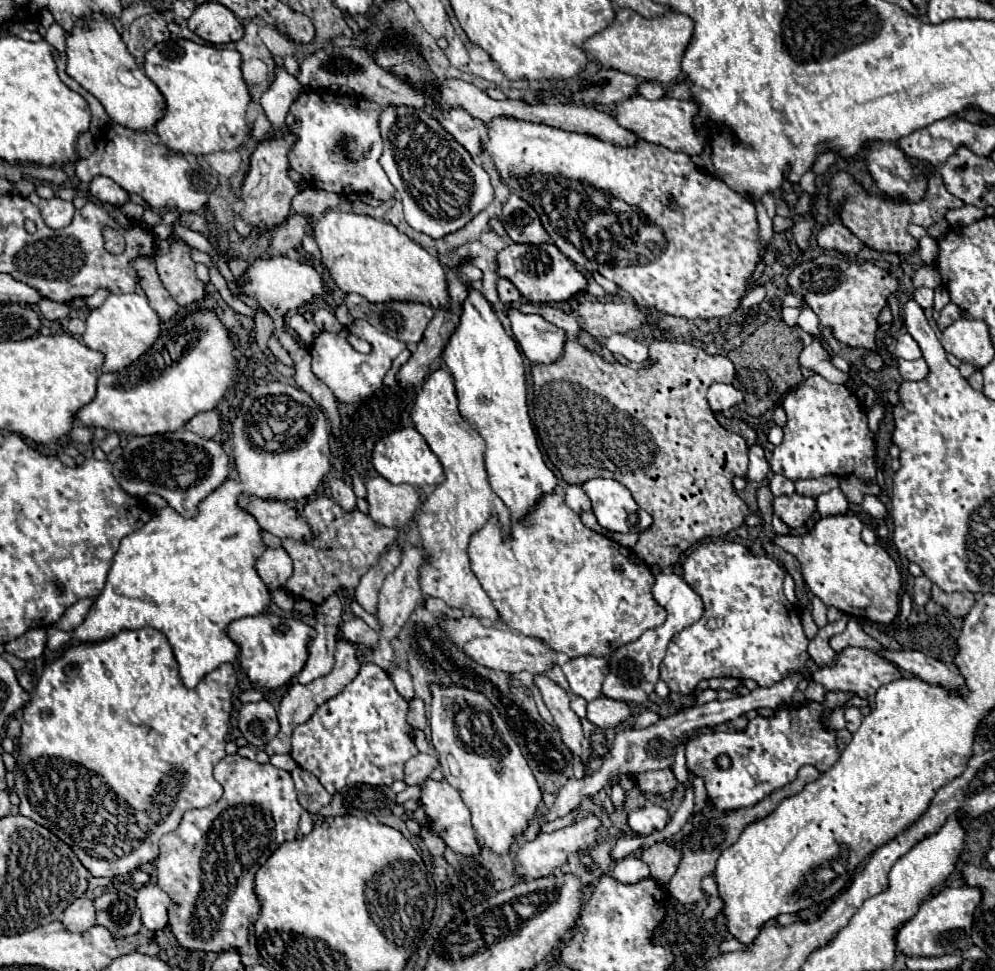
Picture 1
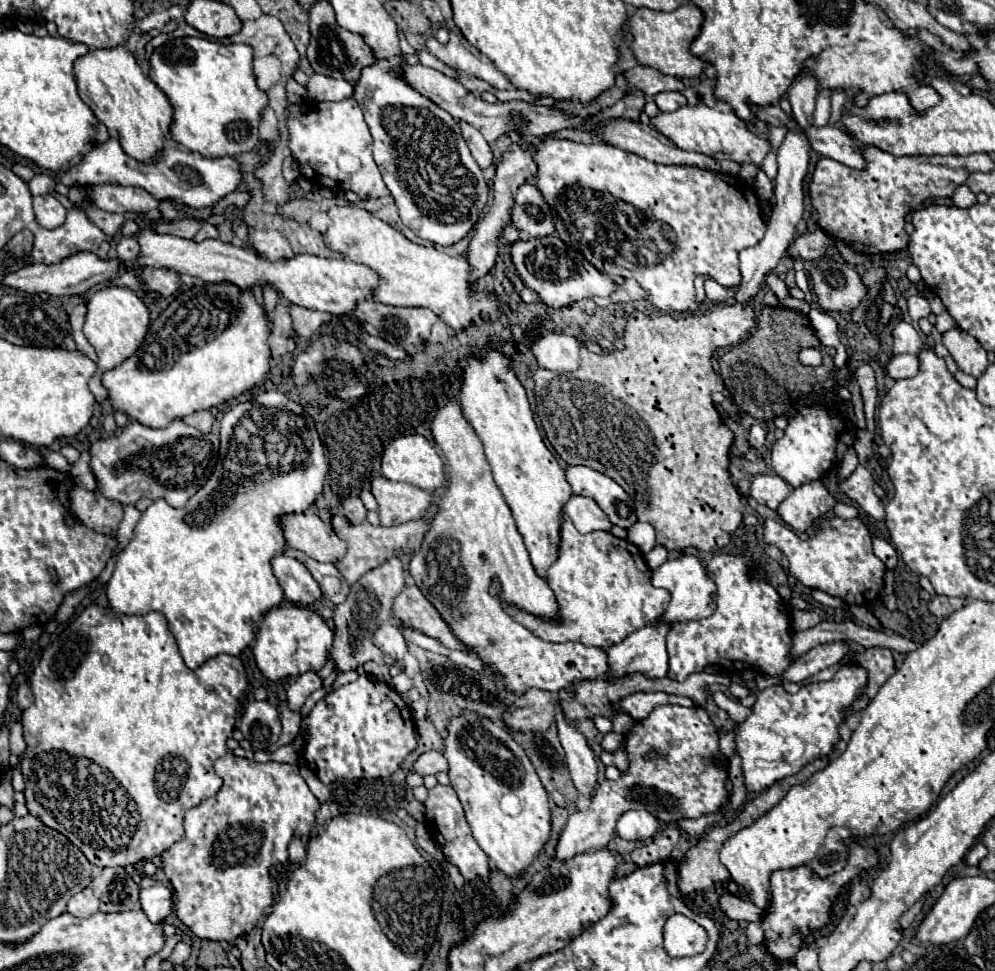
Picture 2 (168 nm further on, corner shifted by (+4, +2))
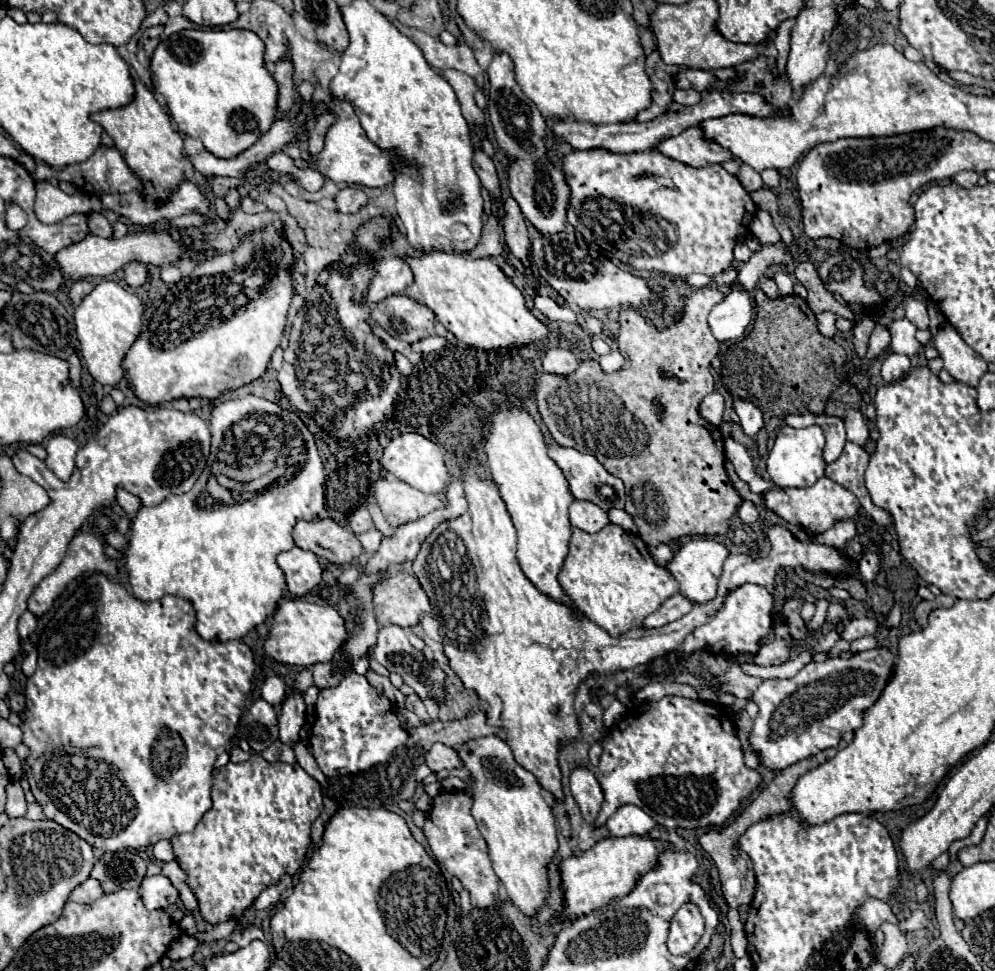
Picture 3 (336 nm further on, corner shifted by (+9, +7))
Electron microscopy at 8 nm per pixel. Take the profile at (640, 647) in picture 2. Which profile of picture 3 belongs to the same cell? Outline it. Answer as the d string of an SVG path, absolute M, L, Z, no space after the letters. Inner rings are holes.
M674 594L674 596L670 596L662 606L660 606L660 610L658 612L654 612L654 614L650 614L648 618L644 618L644 628L658 628L658 626L664 626L664 624L668 624L668 622L674 622L674 620L678 620L678 618L682 618L684 614L688 614L690 610L692 610L692 602L686 598L686 596L682 596L682 594Z

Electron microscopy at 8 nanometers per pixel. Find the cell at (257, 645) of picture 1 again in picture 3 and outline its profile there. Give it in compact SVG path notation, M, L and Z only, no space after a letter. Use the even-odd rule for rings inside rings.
M284 600L272 616L270 636L264 644L264 650L270 658L278 662L308 668L318 662L328 662L334 656L334 652L346 642L346 638L346 620L334 606L312 604L306 600Z

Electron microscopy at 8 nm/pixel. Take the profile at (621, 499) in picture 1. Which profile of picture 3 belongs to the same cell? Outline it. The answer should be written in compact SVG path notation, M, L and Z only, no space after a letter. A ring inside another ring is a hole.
M550 444L548 446L548 456L560 466L560 470L564 472L568 484L570 484L570 492L576 500L588 500L598 504L602 510L610 510L610 508L624 508L624 484L620 478L612 476L592 454L584 454L578 452L570 446L560 446L560 444Z

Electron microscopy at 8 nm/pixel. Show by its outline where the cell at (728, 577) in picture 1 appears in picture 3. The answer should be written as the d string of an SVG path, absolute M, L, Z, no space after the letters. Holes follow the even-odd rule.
M744 584L726 596L722 610L716 612L716 616L712 616L710 622L706 622L704 626L688 634L682 648L684 652L708 650L708 652L716 652L722 656L736 654L736 652L752 654L756 652L756 648L760 648L760 642L770 634L772 606L774 606L772 594L766 588L756 586L756 584Z

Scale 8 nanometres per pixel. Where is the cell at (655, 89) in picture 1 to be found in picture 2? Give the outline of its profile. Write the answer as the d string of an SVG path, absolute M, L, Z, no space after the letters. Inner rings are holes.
M675 91L657 93L653 99L655 99L657 107L665 109L665 111L673 111L673 109L679 109L681 105L687 105L687 99L681 93L675 93Z

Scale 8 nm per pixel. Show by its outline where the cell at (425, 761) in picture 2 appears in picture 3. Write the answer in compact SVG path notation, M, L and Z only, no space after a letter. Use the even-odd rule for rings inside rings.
M436 742L432 750L426 756L426 764L430 770L440 772L440 770L452 770L452 768L462 768L462 762L458 758L458 752L442 742Z

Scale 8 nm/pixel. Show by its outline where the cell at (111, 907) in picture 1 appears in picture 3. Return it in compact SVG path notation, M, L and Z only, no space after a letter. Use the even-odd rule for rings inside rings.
M132 850L104 852L92 870L92 878L100 880L106 894L120 888L138 888L144 876L146 862Z

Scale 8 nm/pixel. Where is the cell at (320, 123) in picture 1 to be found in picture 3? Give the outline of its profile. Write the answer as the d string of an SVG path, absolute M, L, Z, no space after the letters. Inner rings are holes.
M332 98L330 106L320 106L316 114L322 114L326 110L334 110L338 114L336 124L330 126L326 134L326 144L320 154L316 154L318 170L328 176L334 182L346 182L346 184L358 184L358 186L388 186L394 182L394 152L392 150L382 150L376 144L372 144L360 126L360 120L350 104L344 104L336 98Z

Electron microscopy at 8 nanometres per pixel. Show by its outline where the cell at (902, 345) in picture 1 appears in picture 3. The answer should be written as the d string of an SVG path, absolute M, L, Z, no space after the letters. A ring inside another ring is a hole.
M902 318L902 320L890 322L888 328L890 328L890 334L892 334L892 344L890 344L892 352L914 356L920 350L920 342L916 340L918 328L910 320Z

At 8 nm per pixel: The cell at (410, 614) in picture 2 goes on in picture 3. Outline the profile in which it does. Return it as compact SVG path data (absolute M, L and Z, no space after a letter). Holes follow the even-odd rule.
M398 572L376 584L374 594L374 616L380 626L396 624L400 628L416 626L422 612L432 612L426 592L422 590L416 576Z

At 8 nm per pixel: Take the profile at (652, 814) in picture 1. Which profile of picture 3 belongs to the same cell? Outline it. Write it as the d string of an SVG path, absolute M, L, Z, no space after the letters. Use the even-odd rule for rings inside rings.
M624 804L608 818L606 826L612 836L646 836L656 826L656 822L642 808L634 804Z

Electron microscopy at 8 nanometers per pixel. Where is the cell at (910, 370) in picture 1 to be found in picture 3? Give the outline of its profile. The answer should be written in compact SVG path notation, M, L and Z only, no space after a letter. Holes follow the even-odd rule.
M888 354L882 364L880 376L884 382L894 382L894 380L900 380L902 376L906 376L908 372L910 372L910 358L908 356Z

